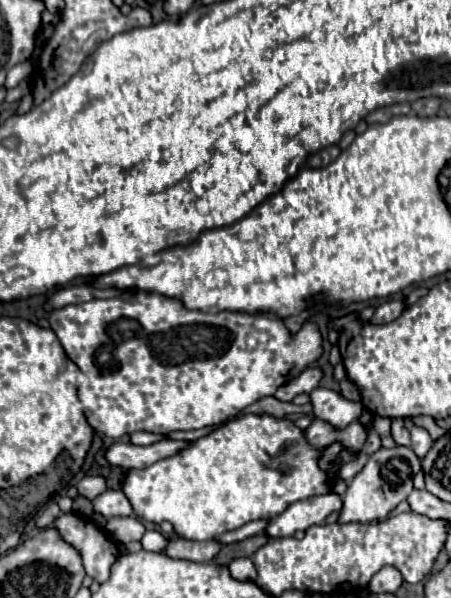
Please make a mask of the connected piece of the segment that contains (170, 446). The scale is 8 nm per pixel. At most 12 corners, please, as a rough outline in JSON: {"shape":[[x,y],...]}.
{"shape":[[186,441],[148,447],[112,443],[104,457],[122,469],[144,469],[174,455]]}

